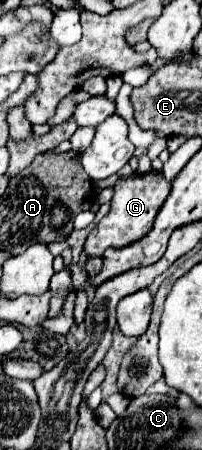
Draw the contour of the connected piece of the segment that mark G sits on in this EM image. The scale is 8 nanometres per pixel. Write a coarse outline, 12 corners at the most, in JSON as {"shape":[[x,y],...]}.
{"shape":[[158,172],[114,186],[86,254],[126,248],[152,230],[170,184]]}

